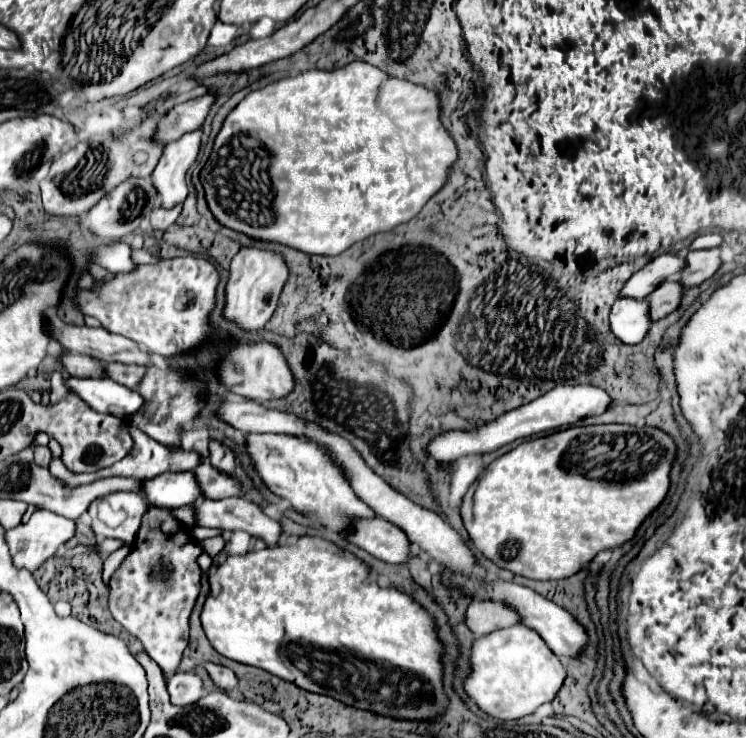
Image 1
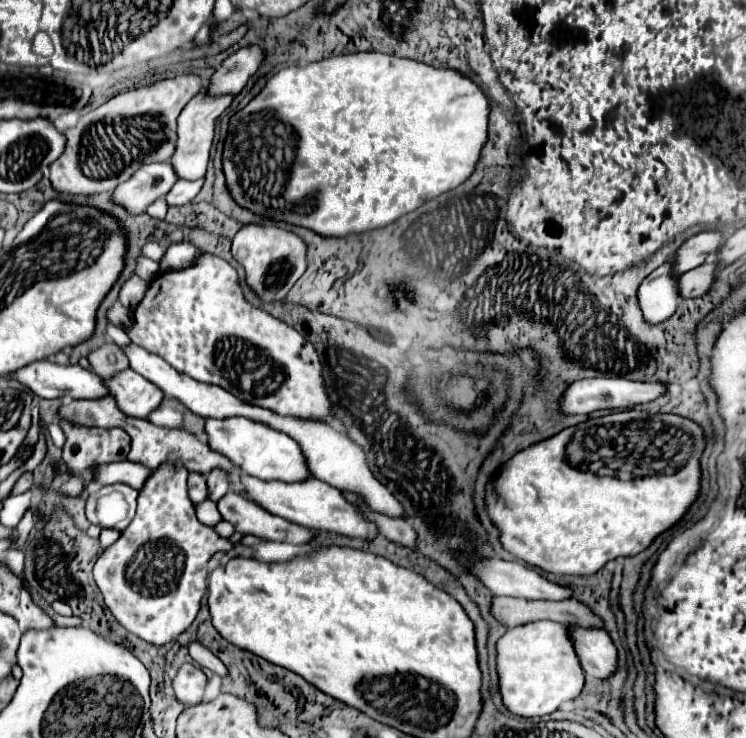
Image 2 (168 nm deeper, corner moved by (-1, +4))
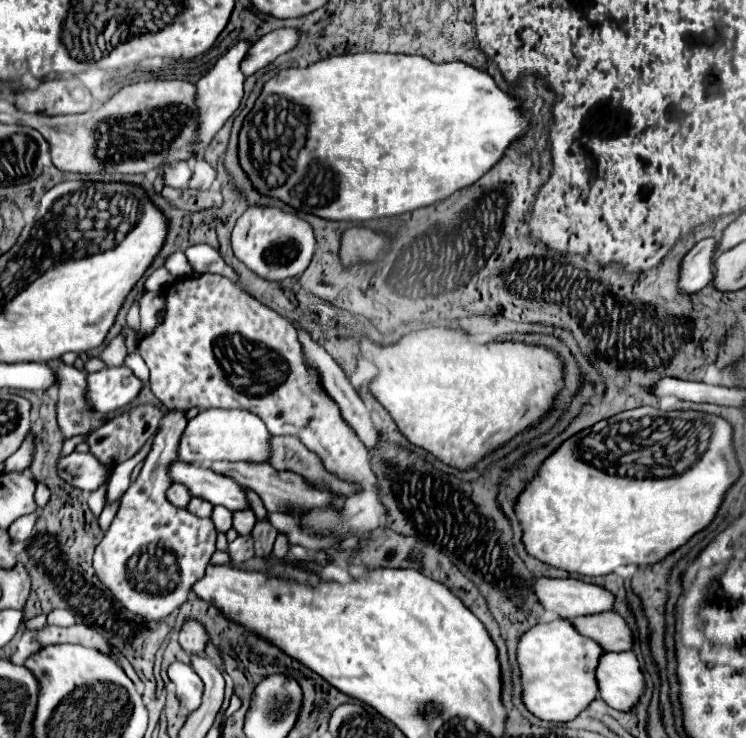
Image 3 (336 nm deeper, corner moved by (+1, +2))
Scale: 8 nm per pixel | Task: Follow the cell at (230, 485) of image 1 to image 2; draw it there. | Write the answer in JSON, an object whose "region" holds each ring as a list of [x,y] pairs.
{"region":[[[198,473],[188,475],[188,495],[194,505],[208,499],[208,487],[206,487],[206,479],[202,475],[198,475]]]}

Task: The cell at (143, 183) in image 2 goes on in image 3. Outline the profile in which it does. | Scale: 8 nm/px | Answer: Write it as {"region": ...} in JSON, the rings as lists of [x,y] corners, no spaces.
{"region":[[[178,161],[172,165],[164,165],[164,185],[166,187],[174,187],[174,189],[184,189],[192,177],[192,171],[188,167],[188,163]]]}

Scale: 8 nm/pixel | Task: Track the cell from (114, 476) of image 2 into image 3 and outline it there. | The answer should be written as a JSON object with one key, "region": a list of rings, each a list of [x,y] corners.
{"region":[[[72,453],[58,461],[58,469],[60,477],[68,485],[78,487],[84,493],[96,491],[112,475],[112,471],[104,463],[100,463],[92,453]]]}

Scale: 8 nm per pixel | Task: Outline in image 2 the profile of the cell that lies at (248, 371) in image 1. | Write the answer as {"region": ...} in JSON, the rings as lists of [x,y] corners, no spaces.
{"region":[[[204,253],[198,257],[198,263],[188,269],[166,271],[158,275],[150,283],[142,303],[136,307],[134,325],[130,325],[126,333],[136,345],[162,357],[176,371],[186,373],[202,383],[220,385],[250,405],[270,409],[282,417],[316,421],[328,421],[336,417],[334,405],[326,395],[322,361],[318,359],[316,347],[304,339],[304,335],[294,331],[294,327],[288,327],[288,323],[246,301],[236,269],[216,255]]]}

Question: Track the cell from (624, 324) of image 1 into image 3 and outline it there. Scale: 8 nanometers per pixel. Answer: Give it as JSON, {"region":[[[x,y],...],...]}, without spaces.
{"region":[[[704,239],[696,243],[680,261],[678,291],[696,293],[712,279],[712,259],[716,259],[716,239]]]}

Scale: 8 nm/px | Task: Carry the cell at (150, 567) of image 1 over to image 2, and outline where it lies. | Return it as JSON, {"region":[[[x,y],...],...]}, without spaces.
{"region":[[[162,463],[162,467],[154,469],[150,479],[146,479],[142,485],[142,491],[138,491],[138,507],[130,527],[120,531],[118,541],[106,547],[94,565],[96,585],[102,591],[106,607],[112,611],[112,615],[130,633],[154,645],[174,641],[192,625],[200,609],[200,599],[206,591],[206,565],[210,557],[218,551],[230,551],[234,547],[230,539],[220,537],[212,527],[198,521],[194,505],[188,497],[186,477],[188,471],[182,467],[182,463]]]}

